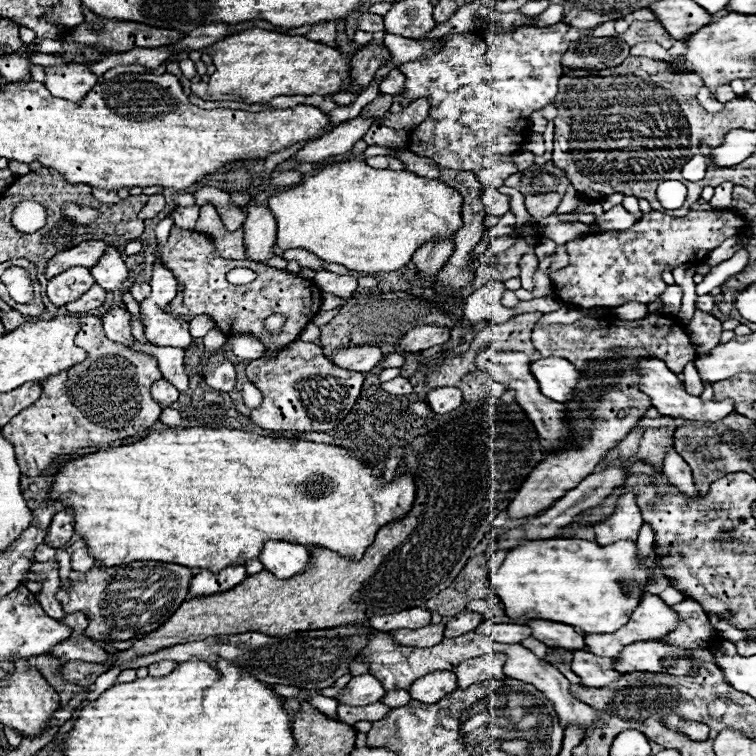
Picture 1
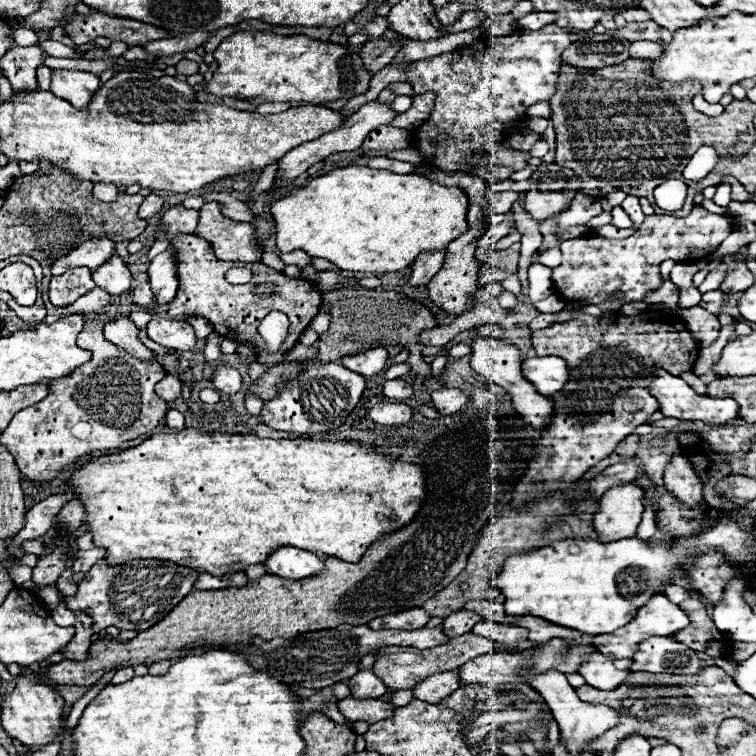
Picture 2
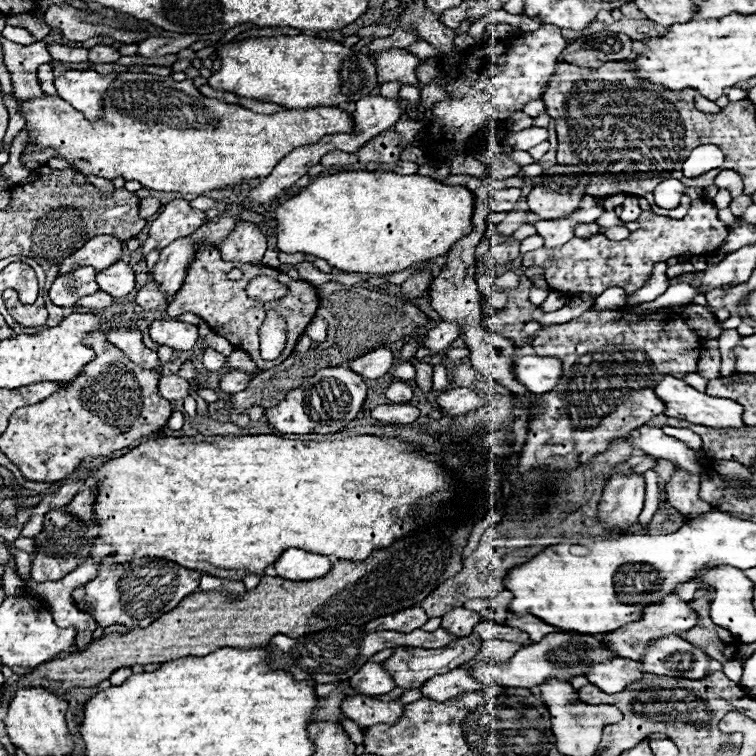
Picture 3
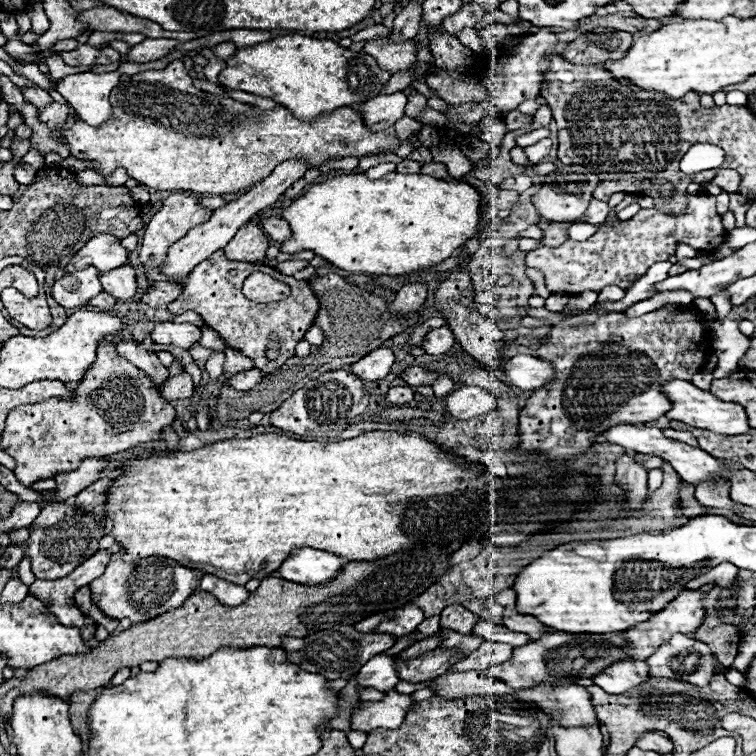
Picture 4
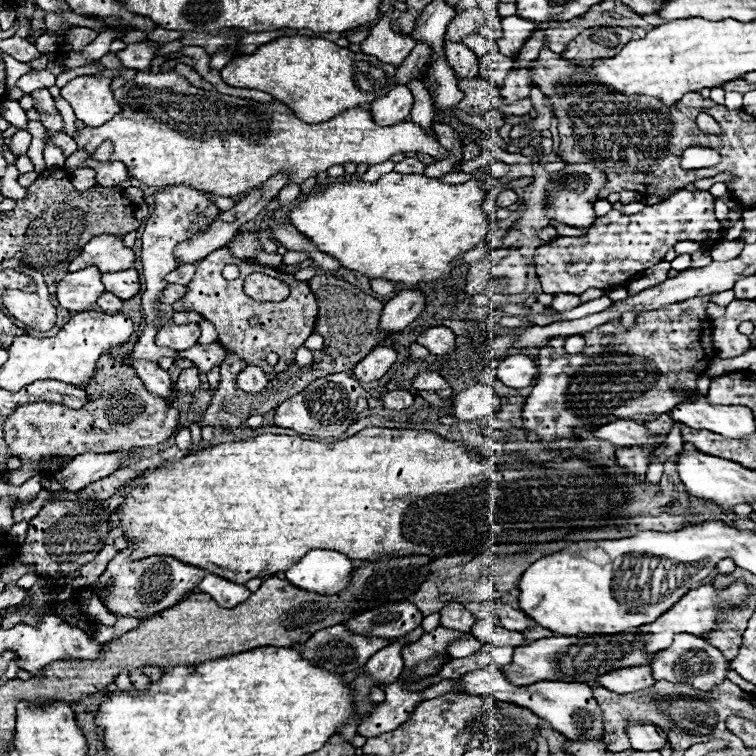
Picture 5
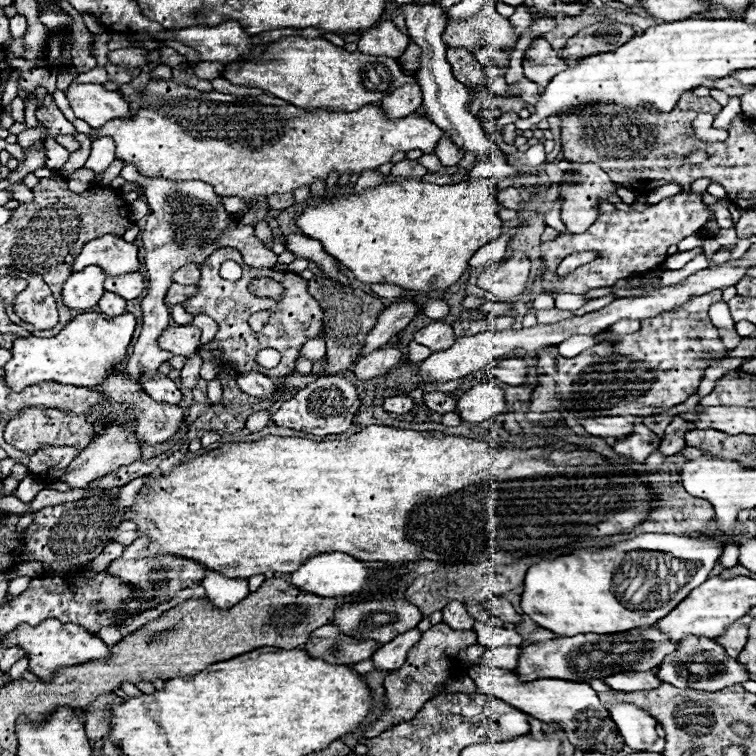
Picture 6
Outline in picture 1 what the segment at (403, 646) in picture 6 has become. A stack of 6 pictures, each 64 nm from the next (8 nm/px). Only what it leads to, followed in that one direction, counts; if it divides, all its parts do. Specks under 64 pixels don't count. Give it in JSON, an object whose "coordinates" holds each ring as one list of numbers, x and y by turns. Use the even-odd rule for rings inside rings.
{"coordinates":[[362,674,362,676,354,676,336,700,340,704,362,706,362,704,372,704,372,702,380,700,384,694,386,694,386,690,372,674]]}

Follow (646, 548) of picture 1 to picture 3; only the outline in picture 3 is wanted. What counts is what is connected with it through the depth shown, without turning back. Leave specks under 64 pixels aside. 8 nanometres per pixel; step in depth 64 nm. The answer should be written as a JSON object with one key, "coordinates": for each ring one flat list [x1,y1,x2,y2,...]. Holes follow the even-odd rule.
{"coordinates":[[646,472,646,504,644,510,640,514,640,522,642,524,650,524,652,516,658,510,658,474,656,472]]}

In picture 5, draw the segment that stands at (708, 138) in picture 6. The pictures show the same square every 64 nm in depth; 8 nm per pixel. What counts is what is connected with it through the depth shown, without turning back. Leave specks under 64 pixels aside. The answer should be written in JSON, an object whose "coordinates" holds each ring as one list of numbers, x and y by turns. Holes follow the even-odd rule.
{"coordinates":[[708,114,708,116,704,116,704,118,696,118,698,122,698,128,702,130,702,132,708,132,708,134,714,134,714,136,722,136,722,128,718,126,718,122]]}

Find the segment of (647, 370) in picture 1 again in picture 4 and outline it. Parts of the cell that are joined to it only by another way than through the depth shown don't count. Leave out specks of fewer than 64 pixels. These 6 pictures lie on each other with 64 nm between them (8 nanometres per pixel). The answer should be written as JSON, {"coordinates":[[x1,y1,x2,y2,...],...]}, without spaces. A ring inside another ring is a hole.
{"coordinates":[[670,380,662,386,662,392,668,394,668,398,672,400,672,410,666,412,666,416,670,420,678,420,678,422,686,422,694,428,704,428,704,430,712,430,712,432,720,432,724,436,740,436,750,432,750,424,748,424,748,416,744,412,744,408,740,404,734,402,722,402,718,398,714,398,710,392,698,390,696,386,692,386,686,380]]}

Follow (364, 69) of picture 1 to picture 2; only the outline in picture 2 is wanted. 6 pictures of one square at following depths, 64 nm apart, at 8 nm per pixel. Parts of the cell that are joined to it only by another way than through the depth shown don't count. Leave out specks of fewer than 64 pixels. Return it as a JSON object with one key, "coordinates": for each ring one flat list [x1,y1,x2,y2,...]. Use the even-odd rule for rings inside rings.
{"coordinates":[[376,38,376,40,366,42,362,46,362,52,360,52,364,68,370,70,372,74,376,74,380,68,384,68,384,64,392,62,392,58,400,50,400,46,402,46,402,40,390,42,390,40,384,40,384,38]]}

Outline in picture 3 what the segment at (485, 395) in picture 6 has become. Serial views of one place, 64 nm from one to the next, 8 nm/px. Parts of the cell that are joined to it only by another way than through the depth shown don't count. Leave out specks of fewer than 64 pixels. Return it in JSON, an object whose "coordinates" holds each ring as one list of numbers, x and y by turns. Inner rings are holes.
{"coordinates":[[450,388,446,392,440,392,436,402,450,416,464,416,468,412,476,412,486,404,484,398,472,388]]}

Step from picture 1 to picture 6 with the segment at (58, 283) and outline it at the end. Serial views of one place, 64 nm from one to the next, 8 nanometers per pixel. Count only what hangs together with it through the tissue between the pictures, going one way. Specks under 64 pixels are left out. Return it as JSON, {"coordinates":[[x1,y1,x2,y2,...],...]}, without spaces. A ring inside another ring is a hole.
{"coordinates":[[88,266,80,272,74,272,62,290,64,304,74,310,88,310,98,304,104,290,104,270,98,266]]}

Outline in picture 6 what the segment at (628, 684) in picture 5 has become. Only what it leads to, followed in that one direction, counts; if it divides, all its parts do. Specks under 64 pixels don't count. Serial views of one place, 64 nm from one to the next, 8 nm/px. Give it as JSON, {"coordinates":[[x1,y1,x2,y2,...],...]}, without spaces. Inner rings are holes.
{"coordinates":[[654,670,648,672,622,672,622,674,614,674,608,676,604,680,610,688,620,690,620,692,636,692,636,690,648,690,648,688,656,688,662,682,658,680]]}

